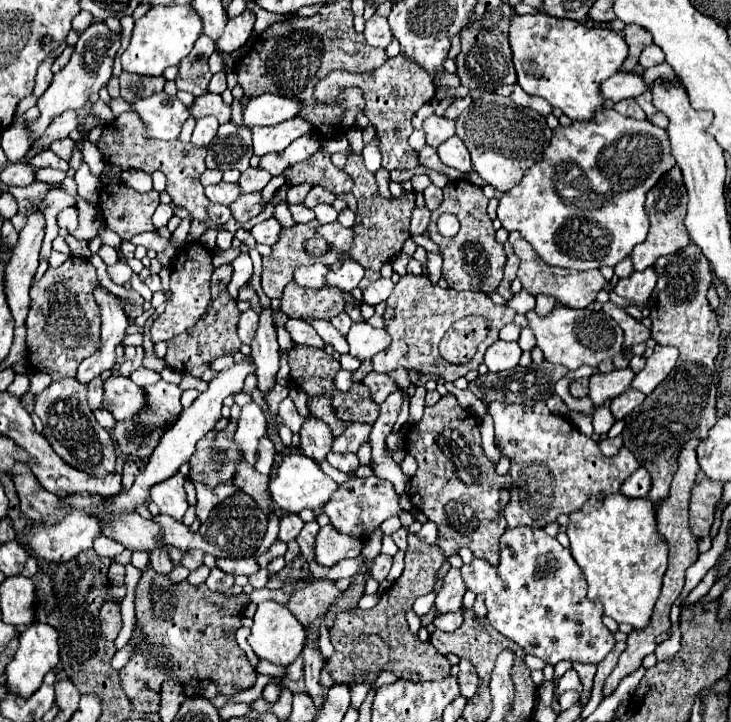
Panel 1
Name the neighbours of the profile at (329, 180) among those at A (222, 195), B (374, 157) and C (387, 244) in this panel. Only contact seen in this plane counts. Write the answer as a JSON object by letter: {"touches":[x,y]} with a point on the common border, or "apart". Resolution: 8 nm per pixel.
{"A":"apart","B":"apart","C":{"touches":[349,177]}}

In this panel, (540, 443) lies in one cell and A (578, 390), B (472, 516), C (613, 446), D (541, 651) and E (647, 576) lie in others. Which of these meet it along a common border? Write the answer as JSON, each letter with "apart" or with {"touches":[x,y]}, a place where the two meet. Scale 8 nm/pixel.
{"A":"apart","B":{"touches":[508,500]},"C":{"touches":[605,454]},"D":{"touches":[526,525]},"E":{"touches":[593,496]}}

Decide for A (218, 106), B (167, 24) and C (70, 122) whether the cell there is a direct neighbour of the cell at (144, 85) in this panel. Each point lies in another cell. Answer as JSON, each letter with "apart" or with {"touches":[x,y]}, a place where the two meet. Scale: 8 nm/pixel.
{"A":"apart","B":{"touches":[140,75]},"C":"apart"}

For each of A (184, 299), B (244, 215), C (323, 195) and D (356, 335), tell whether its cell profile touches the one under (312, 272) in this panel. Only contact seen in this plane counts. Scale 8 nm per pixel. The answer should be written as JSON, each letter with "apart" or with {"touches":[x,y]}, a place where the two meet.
{"A":"apart","B":"apart","C":"apart","D":"apart"}

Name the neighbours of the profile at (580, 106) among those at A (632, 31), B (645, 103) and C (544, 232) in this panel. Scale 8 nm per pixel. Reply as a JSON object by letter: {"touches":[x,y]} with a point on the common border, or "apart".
{"A":{"touches":[627,50]},"B":"apart","C":{"touches":[593,114]}}

